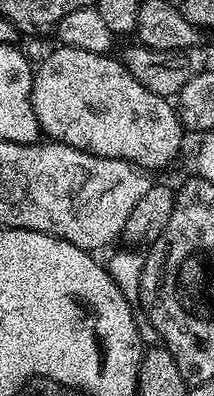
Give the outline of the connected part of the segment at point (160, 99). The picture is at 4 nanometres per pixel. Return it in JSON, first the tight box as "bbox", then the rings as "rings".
{"bbox":[31,46,183,170],"rings":[[[57,46],[41,65],[38,63],[31,94],[38,129],[44,135],[46,132],[50,141],[75,146],[75,150],[83,150],[92,156],[131,160],[146,170],[163,168],[181,152],[183,129],[176,107],[166,97],[151,94],[147,86],[140,84],[127,71],[120,59],[113,58],[109,54],[100,56],[91,50]]]}

